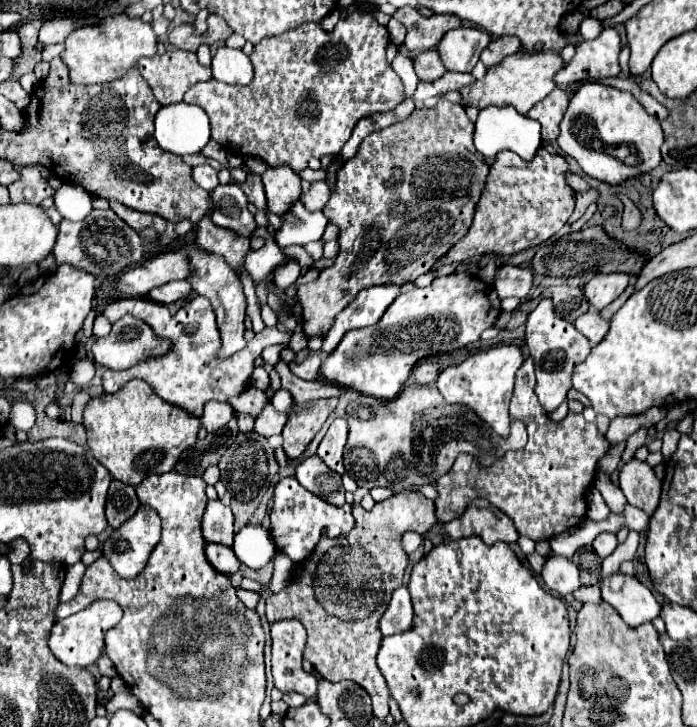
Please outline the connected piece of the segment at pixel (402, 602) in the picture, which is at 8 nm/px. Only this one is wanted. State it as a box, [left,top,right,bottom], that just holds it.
[380,586,412,636]

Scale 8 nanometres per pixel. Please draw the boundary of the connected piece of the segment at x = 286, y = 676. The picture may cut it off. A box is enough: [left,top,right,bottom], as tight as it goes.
[270,620,318,698]

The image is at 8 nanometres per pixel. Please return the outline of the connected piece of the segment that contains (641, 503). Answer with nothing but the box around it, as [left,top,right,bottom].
[620,458,660,516]

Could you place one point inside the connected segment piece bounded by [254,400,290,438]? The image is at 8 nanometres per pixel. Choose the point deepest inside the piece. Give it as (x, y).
(270, 423)

